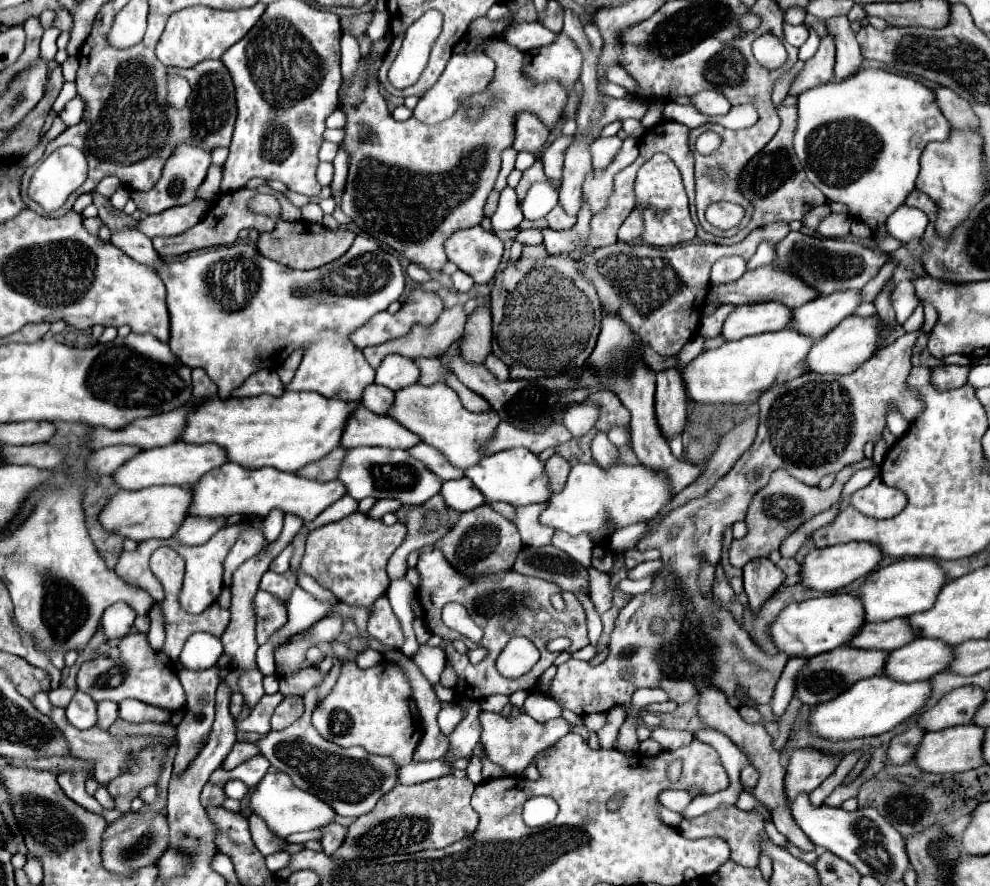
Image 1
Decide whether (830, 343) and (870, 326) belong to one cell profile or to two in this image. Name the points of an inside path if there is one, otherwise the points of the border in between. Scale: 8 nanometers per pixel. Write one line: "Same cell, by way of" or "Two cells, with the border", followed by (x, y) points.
Same cell, by way of (850, 340)

